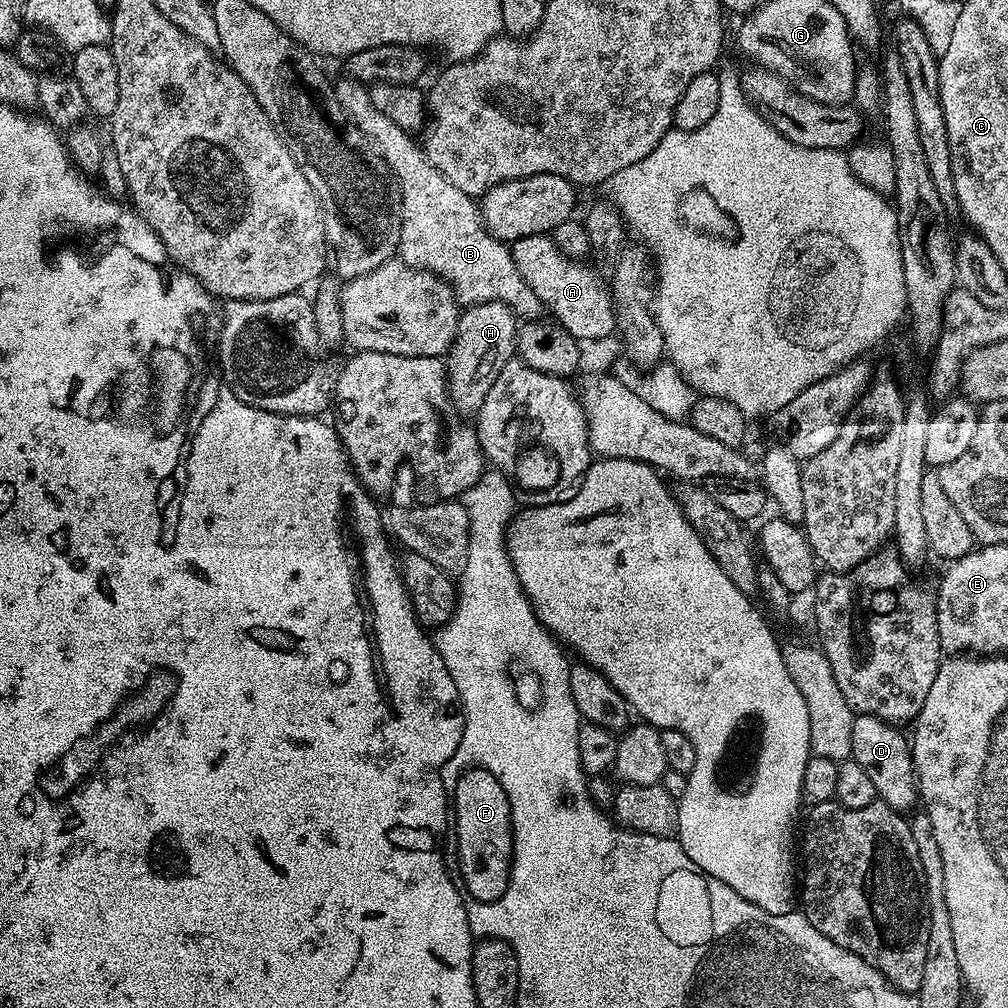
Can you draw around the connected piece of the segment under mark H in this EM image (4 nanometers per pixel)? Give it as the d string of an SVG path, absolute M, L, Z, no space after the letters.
M488 302L468 306L460 313L460 326L452 347L446 353L448 370L448 399L451 407L457 408L464 416L475 417L494 378L502 374L502 366L513 359L516 350L518 317L502 302Z

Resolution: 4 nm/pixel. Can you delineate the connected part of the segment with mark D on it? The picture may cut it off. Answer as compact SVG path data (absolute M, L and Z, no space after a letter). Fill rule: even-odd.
M856 714L853 722L851 759L856 760L858 766L862 766L862 770L866 770L870 782L874 782L874 790L879 803L890 806L895 812L901 814L911 813L917 807L915 804L918 804L918 785L909 737L905 733L903 736L900 733L903 731L897 725L888 724L882 718Z

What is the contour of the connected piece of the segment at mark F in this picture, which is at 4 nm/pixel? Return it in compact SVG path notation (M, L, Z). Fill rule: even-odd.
M485 768L465 769L452 790L452 816L465 893L472 900L497 901L509 885L513 852L512 811L498 778Z

